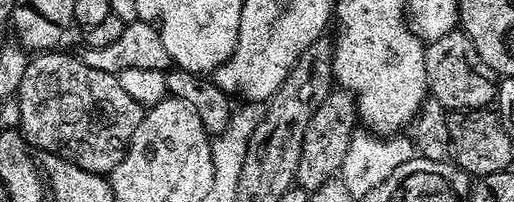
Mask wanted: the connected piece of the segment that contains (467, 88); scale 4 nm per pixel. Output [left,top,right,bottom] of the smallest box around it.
[424,30,498,112]

